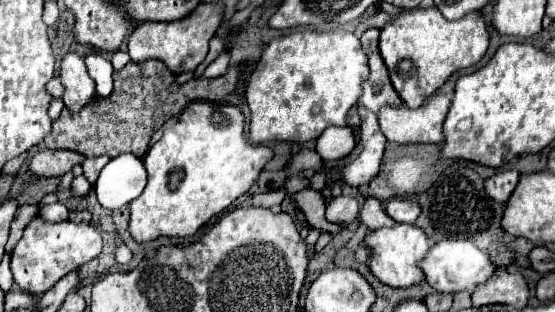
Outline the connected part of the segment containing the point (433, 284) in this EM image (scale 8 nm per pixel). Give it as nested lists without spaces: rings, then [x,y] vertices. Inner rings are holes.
[[[446,238],[434,244],[428,250],[428,254],[418,262],[418,268],[424,272],[424,280],[430,284],[430,288],[434,288],[436,292],[450,292],[450,294],[474,288],[484,280],[492,278],[496,272],[496,268],[488,258],[488,252],[476,248],[470,240],[456,240],[456,238]]]

